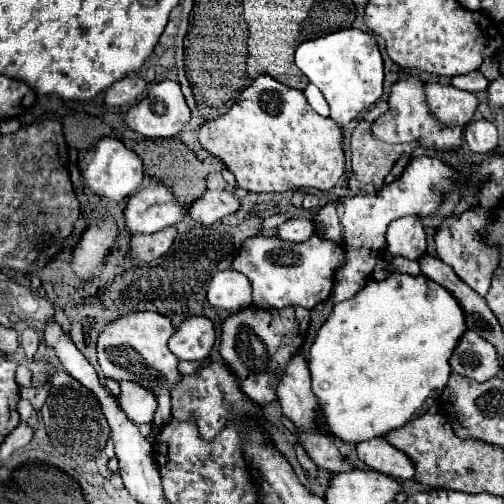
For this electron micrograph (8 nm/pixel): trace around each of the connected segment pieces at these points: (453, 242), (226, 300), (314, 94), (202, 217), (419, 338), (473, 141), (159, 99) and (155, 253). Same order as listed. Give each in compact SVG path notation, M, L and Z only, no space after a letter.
M482 208L466 210L466 214L446 218L436 232L436 248L438 248L440 260L452 266L458 278L480 296L488 292L492 270L494 266L498 266L498 248L488 248L480 238L480 230L490 224L490 216L492 216L492 210L482 210Z
M222 270L210 282L208 300L212 306L228 312L242 310L252 304L250 280L236 270Z
M308 84L308 88L304 90L304 94L306 94L308 104L310 104L320 116L328 116L328 102L326 102L326 98L322 96L322 92L320 92L314 84Z
M206 190L202 198L198 198L190 208L190 218L196 222L202 222L206 226L214 224L216 220L222 220L224 216L230 216L238 212L240 198L226 190Z
M392 272L380 282L368 282L358 292L358 298L338 302L316 334L308 362L312 392L318 400L324 432L342 442L358 444L380 438L426 414L450 378L450 350L454 350L454 342L458 342L462 330L466 330L466 322L462 310L458 310L458 302L424 274L408 276Z
M486 120L470 122L464 130L464 136L466 136L466 144L470 150L492 150L498 144L496 126Z
M162 80L158 84L154 84L148 94L134 104L126 114L124 114L124 124L148 138L164 138L164 136L176 136L184 130L186 122L190 120L190 110L186 106L186 100L180 92L180 84L172 82L172 80Z
M168 226L154 234L134 234L130 242L130 258L140 262L150 262L160 258L172 246L176 238L176 226Z

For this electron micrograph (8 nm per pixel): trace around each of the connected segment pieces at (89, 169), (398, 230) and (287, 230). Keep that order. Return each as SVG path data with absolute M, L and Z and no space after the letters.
M116 138L98 140L94 148L94 158L84 168L80 166L80 176L82 176L84 186L88 186L94 194L102 198L110 198L110 200L124 200L132 196L140 188L142 178L144 178L142 160Z
M404 216L390 222L386 232L384 260L396 256L408 260L420 260L426 254L426 232L418 216Z
M294 218L278 226L278 236L284 240L292 240L292 242L302 242L310 238L314 232L316 232L316 226L310 218Z

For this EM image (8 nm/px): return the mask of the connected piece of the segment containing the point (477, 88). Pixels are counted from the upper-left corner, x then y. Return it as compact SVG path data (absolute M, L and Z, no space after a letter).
M474 70L470 74L464 74L464 76L454 76L452 78L452 84L460 90L466 90L468 92L477 93L486 90L488 87L488 78L484 78L482 72Z

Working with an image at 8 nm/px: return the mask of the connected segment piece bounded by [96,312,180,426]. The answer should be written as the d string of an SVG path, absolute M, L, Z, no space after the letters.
M134 312L106 324L96 342L98 364L106 378L114 378L118 382L122 378L134 378L158 394L160 406L156 410L156 426L164 426L170 420L170 386L180 378L176 368L178 358L168 350L168 338L174 330L172 322L158 312Z

